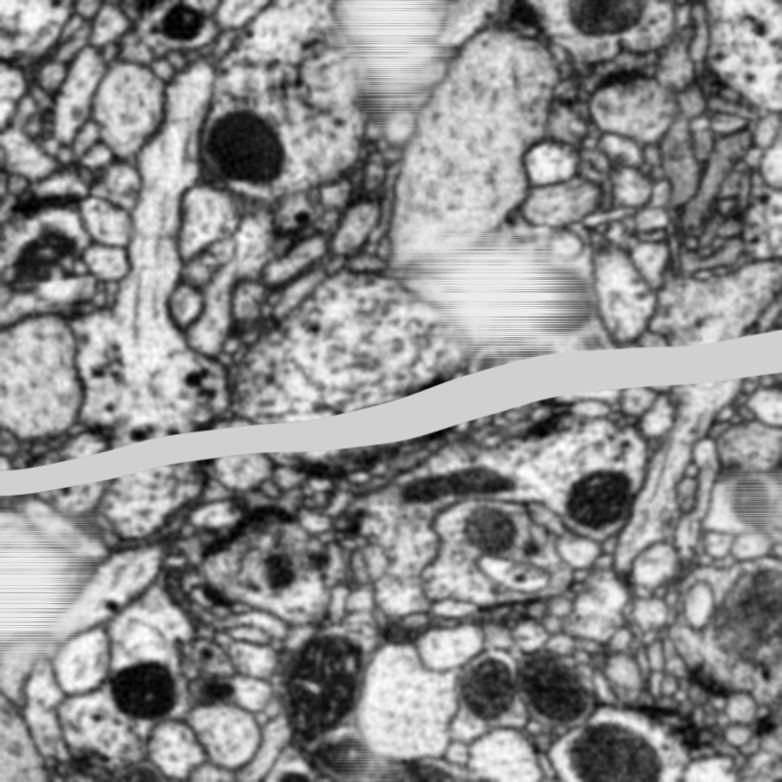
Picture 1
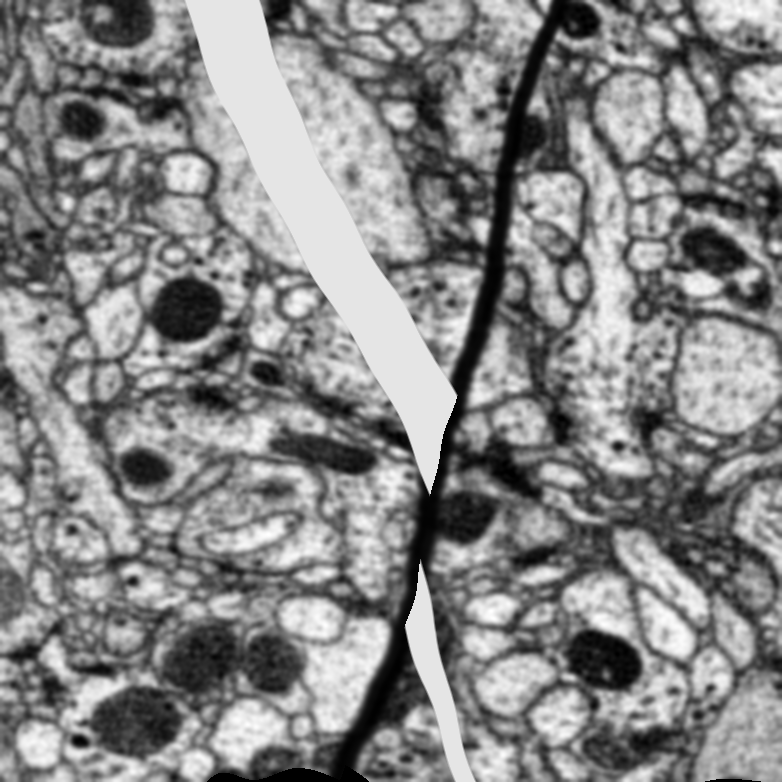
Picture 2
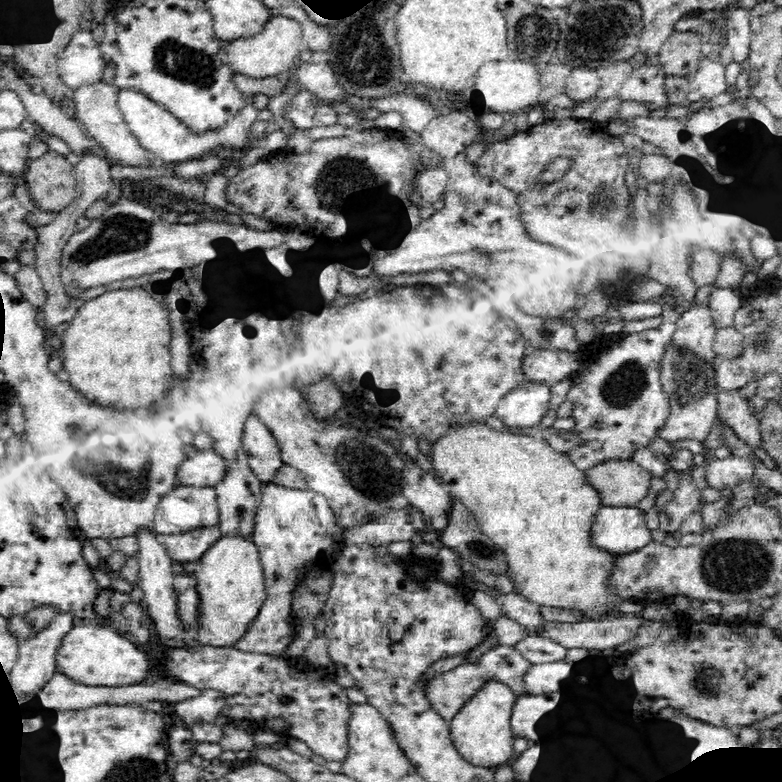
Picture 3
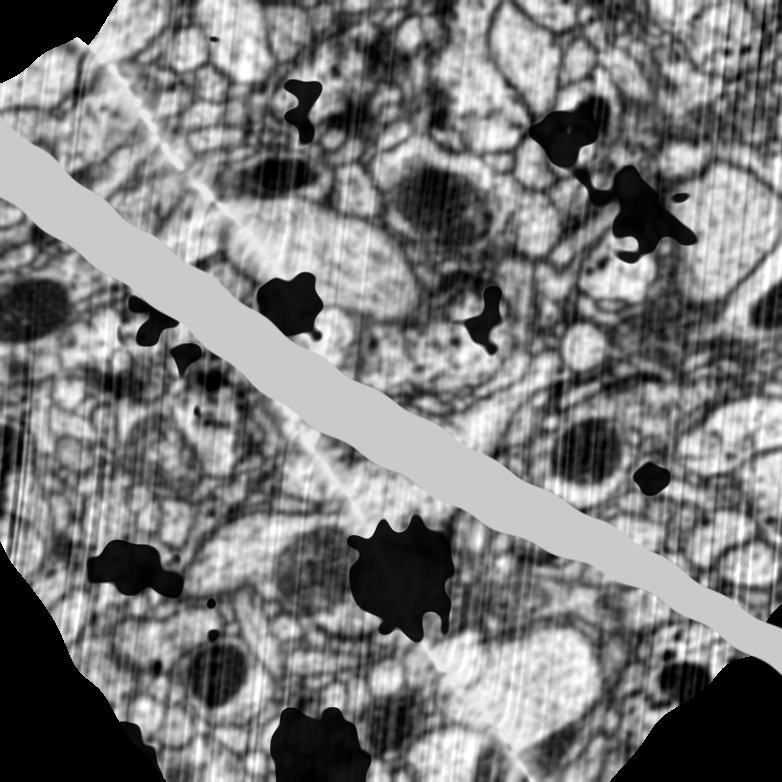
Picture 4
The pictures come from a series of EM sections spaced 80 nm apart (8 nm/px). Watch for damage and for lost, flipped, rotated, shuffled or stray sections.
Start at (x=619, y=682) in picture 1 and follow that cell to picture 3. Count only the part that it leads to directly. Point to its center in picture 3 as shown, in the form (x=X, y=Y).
(x=681, y=54)

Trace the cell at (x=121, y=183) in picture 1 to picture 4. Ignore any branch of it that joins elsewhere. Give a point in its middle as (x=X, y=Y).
(x=580, y=58)

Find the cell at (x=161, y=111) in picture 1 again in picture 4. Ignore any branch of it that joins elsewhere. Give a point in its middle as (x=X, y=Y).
(x=529, y=58)

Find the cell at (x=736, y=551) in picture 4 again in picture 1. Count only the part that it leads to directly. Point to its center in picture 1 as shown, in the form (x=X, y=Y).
(x=175, y=749)

